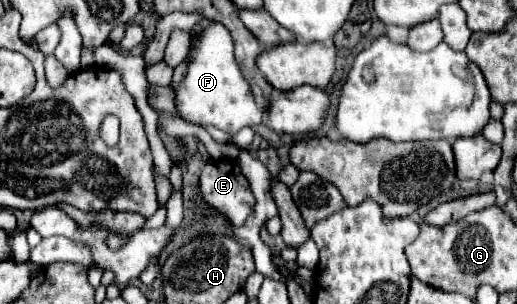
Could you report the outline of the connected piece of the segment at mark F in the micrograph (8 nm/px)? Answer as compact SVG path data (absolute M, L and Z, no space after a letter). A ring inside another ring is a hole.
M210 22L204 30L198 32L196 44L190 52L186 74L180 80L180 84L174 86L174 94L180 118L184 118L190 124L214 126L234 136L240 128L262 122L262 112L256 108L250 86L246 84L234 60L232 36L218 22Z

